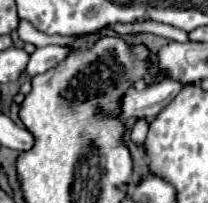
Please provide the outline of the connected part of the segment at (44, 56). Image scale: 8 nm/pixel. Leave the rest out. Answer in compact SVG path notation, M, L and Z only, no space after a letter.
M44 46L44 48L36 48L36 52L30 56L26 74L28 76L36 76L36 74L44 74L50 68L58 66L74 48L70 46Z

